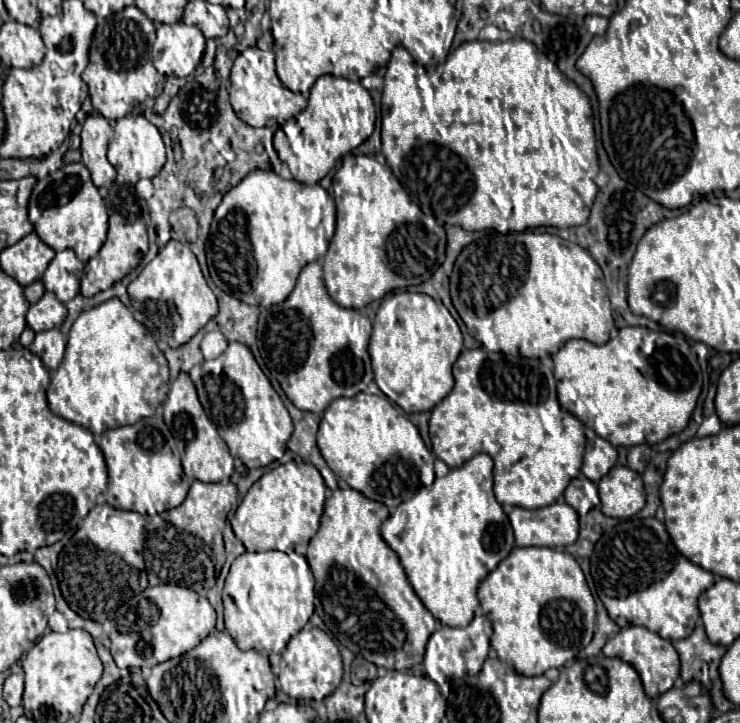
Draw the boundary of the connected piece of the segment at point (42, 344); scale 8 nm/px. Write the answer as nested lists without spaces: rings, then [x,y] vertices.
[[[57,328],[55,330],[45,330],[45,332],[39,332],[35,336],[35,340],[29,346],[29,350],[35,356],[39,356],[49,370],[57,370],[57,366],[63,360],[65,338],[63,338],[63,334]]]

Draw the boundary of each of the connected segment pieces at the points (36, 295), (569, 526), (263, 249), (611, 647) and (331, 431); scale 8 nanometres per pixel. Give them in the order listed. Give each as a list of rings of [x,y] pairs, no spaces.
[[[39,280],[39,282],[33,282],[33,284],[29,284],[29,286],[25,288],[25,298],[27,298],[31,304],[35,304],[35,302],[43,296],[43,292],[45,292],[45,288],[43,288],[43,282]]]
[[[555,502],[537,510],[515,506],[509,514],[517,546],[569,546],[579,536],[579,516],[567,502]]]
[[[253,170],[239,182],[239,186],[231,188],[223,196],[223,202],[215,210],[214,218],[223,220],[223,216],[231,214],[235,208],[243,210],[249,222],[247,228],[257,262],[253,294],[261,306],[279,304],[295,288],[301,268],[325,256],[335,231],[335,202],[319,184],[309,186],[297,180],[285,180],[273,170]]]
[[[627,626],[621,632],[617,632],[615,636],[611,636],[607,640],[607,644],[603,646],[603,656],[621,658],[621,660],[629,662],[639,672],[645,694],[651,700],[657,700],[663,692],[667,692],[673,686],[675,678],[679,676],[679,656],[675,652],[673,644],[669,640],[659,638],[659,634],[647,630],[645,626]]]
[[[359,392],[353,398],[337,398],[335,402],[331,402],[319,424],[317,446],[329,468],[343,484],[359,490],[363,496],[375,502],[383,502],[387,508],[397,508],[401,502],[409,500],[419,488],[431,486],[435,480],[435,456],[427,450],[419,430],[409,422],[405,412],[393,405],[384,394]]]

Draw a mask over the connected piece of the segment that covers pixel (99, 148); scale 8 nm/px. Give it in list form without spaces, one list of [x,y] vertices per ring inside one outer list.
[[[99,114],[87,116],[81,132],[81,156],[97,188],[101,186],[109,188],[117,176],[115,168],[107,160],[107,148],[111,140],[113,140],[113,128],[109,120],[105,120]]]

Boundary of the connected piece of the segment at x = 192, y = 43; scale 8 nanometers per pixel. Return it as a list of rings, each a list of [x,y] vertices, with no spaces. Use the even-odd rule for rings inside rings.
[[[185,22],[159,24],[153,44],[153,64],[163,76],[185,78],[195,72],[205,50],[203,32]]]

